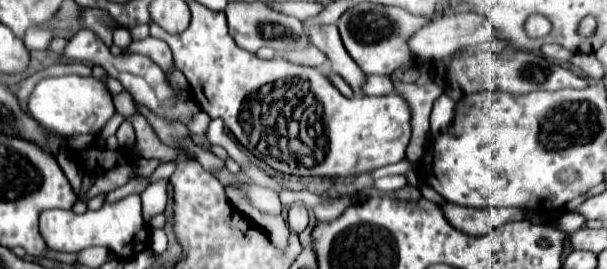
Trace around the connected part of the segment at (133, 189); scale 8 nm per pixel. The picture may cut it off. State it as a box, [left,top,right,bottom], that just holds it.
[107,177,147,201]

